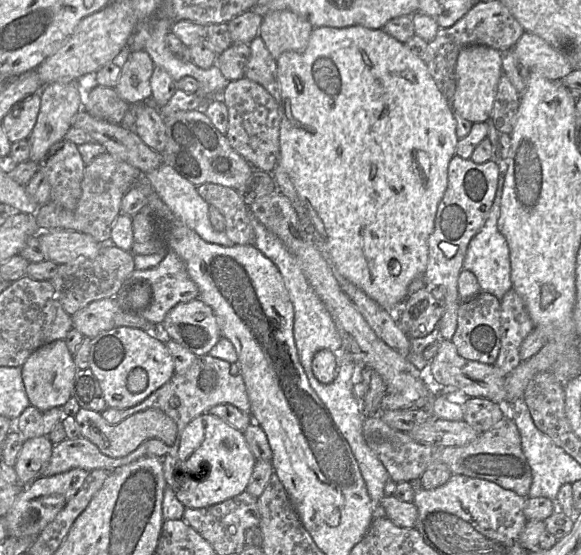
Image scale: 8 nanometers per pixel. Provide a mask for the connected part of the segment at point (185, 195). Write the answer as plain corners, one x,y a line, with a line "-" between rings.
166,161
144,174
142,178
146,179
146,182
150,184
151,188
169,207
175,217
181,220
188,228
195,231
204,241
225,247
234,245
224,231
216,231
212,227
209,220
210,205
199,195
196,186
179,174

